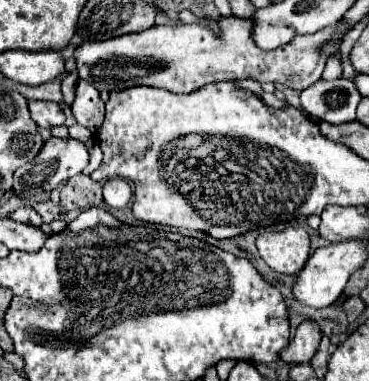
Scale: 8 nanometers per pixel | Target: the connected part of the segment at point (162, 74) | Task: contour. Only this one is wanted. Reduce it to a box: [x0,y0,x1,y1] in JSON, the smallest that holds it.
[75,18,333,94]

